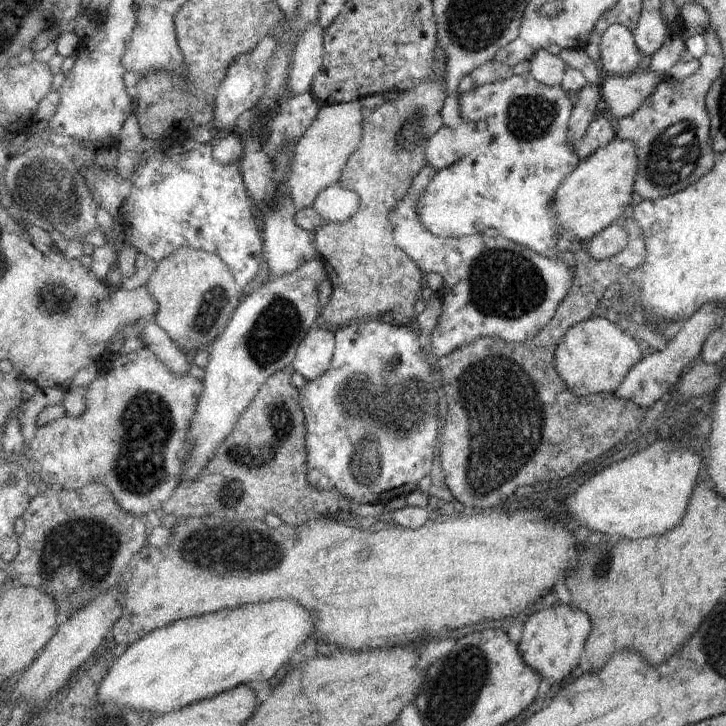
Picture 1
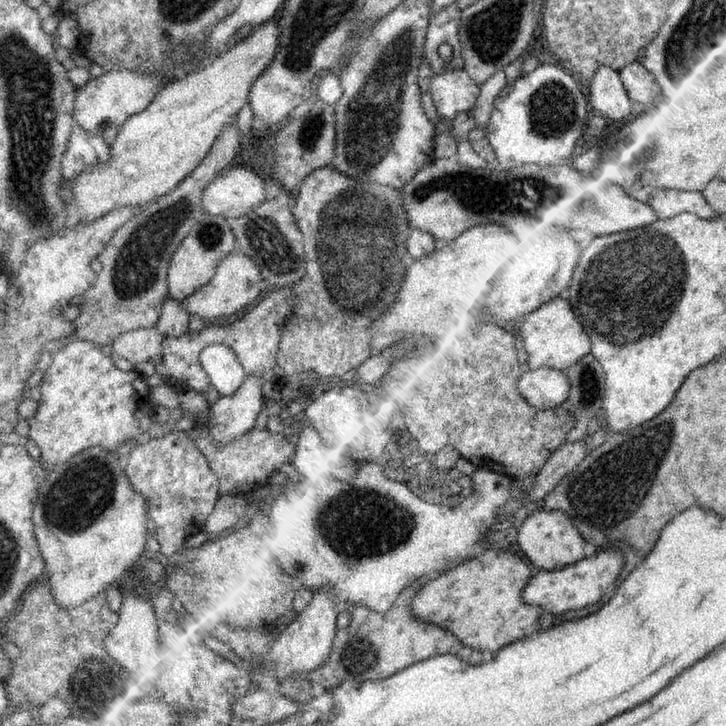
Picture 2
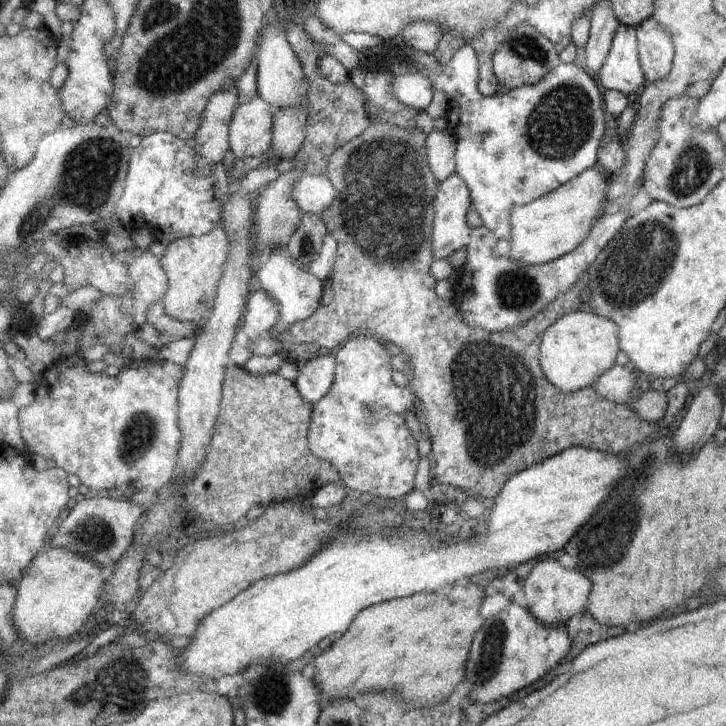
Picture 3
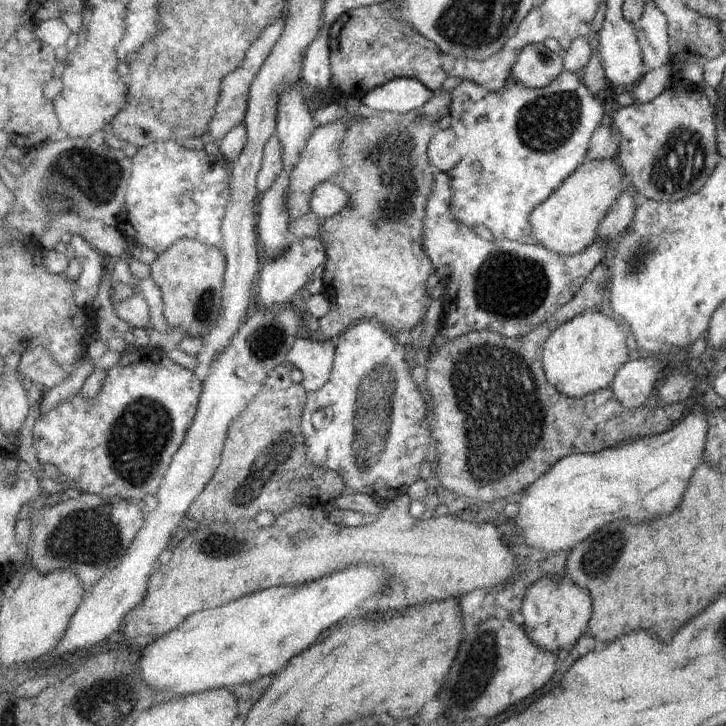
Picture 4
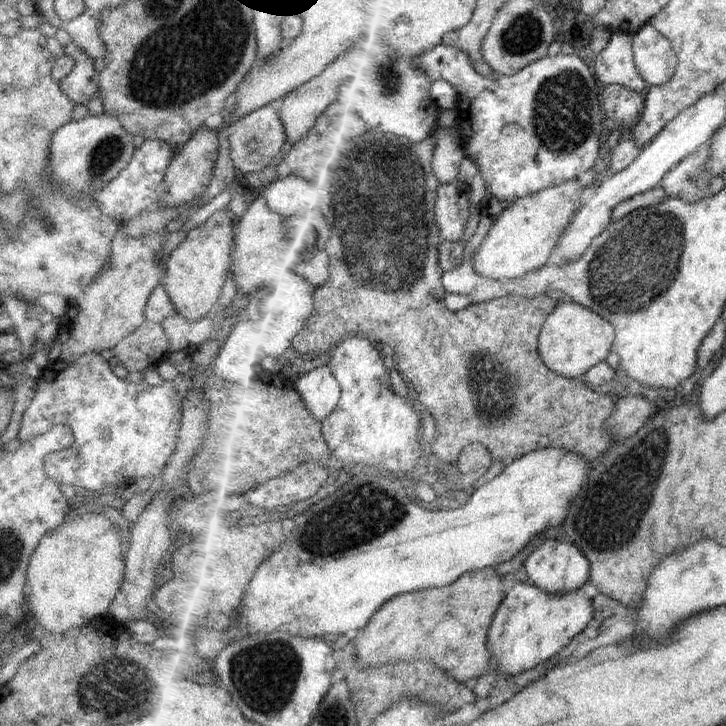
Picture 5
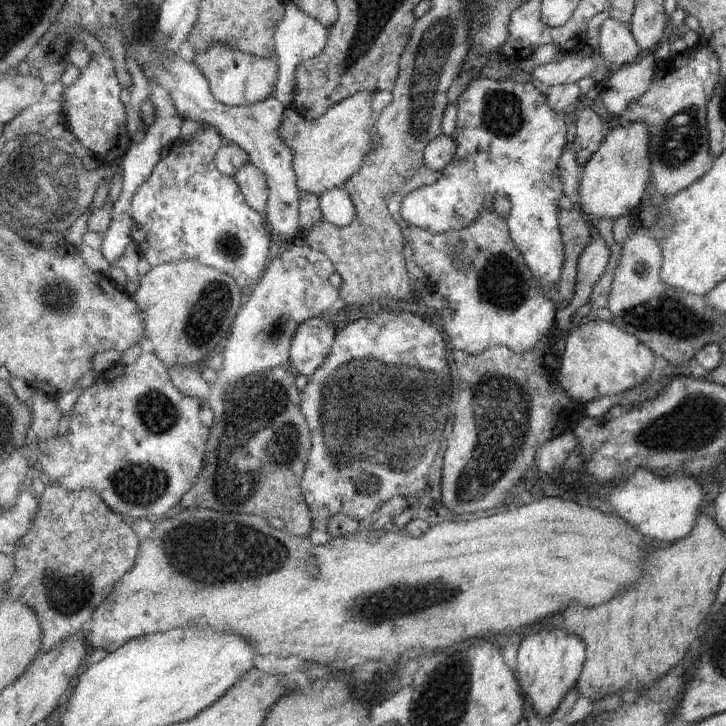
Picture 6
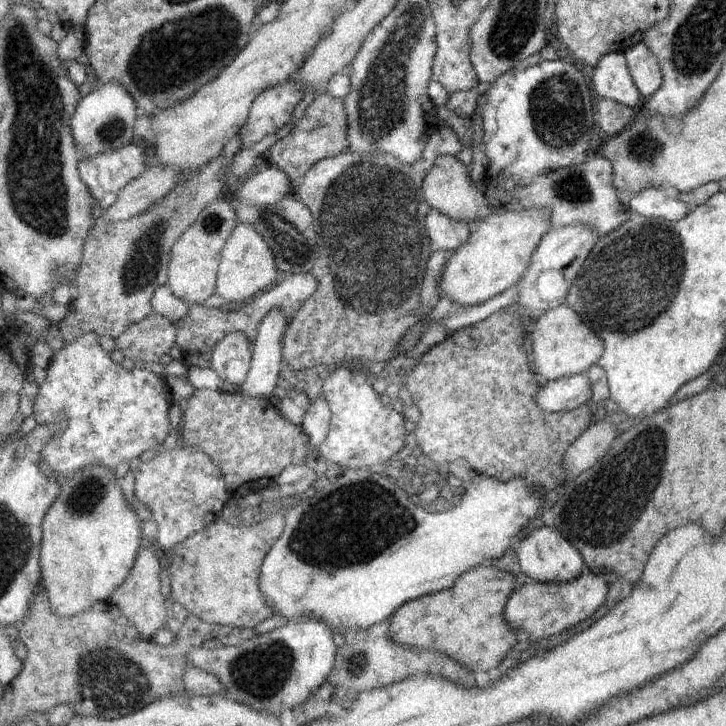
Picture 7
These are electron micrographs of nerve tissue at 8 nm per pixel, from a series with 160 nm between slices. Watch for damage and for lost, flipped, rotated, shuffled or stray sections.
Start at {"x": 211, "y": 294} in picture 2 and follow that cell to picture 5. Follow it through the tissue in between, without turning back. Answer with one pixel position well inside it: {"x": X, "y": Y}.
{"x": 262, "y": 235}

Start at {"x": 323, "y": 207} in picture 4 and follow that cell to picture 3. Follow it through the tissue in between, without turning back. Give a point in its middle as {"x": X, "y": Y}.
{"x": 315, "y": 194}

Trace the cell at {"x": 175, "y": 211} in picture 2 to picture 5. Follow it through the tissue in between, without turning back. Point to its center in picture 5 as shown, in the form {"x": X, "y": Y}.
{"x": 114, "y": 308}

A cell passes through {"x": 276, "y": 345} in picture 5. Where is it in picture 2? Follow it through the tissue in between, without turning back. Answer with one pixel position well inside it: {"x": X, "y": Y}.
{"x": 233, "y": 417}

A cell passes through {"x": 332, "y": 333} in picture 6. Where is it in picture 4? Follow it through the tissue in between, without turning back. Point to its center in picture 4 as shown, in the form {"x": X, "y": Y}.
{"x": 315, "y": 358}

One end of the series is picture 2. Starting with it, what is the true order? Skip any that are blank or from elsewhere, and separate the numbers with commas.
2, 7, 5, 3, 4, 1, 6

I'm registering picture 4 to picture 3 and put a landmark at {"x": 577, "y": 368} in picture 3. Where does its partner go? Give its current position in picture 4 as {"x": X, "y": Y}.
{"x": 577, "y": 368}

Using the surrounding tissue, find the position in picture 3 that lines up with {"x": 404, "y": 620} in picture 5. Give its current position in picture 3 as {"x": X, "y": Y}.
{"x": 402, "y": 627}

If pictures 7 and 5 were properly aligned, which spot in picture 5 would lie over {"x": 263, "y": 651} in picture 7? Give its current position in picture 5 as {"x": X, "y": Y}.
{"x": 265, "y": 644}

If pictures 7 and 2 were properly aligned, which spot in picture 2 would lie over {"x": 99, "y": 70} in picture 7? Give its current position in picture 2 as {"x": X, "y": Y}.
{"x": 95, "y": 75}

